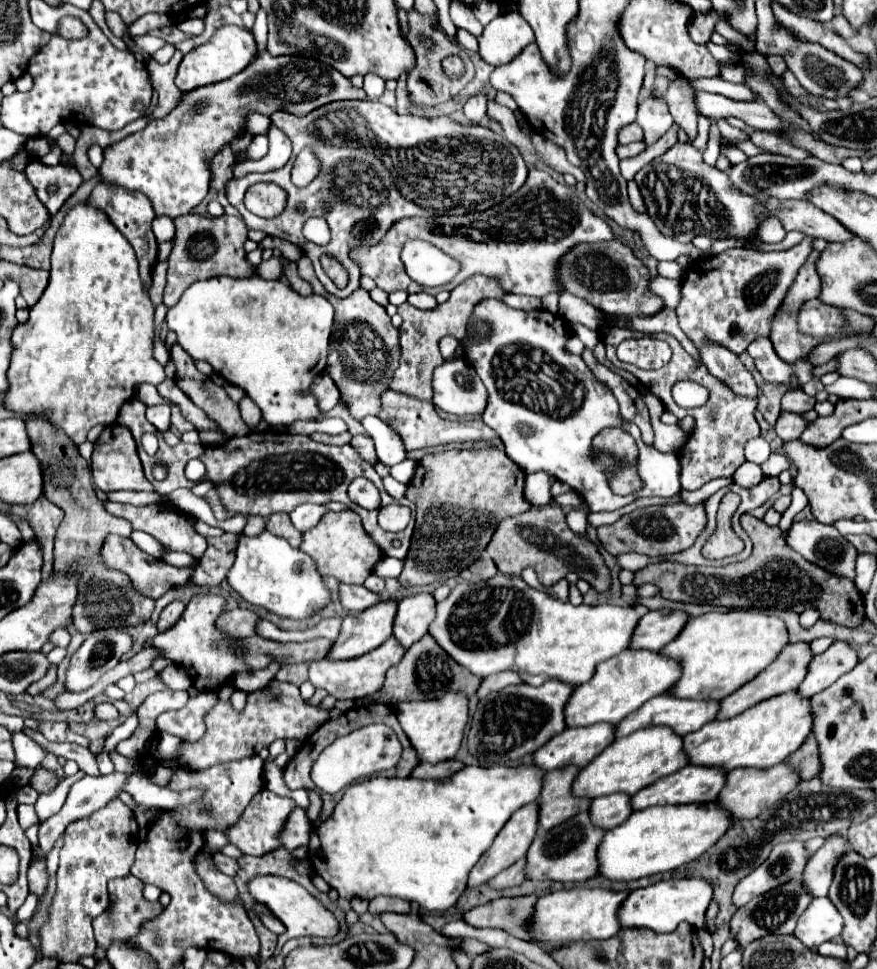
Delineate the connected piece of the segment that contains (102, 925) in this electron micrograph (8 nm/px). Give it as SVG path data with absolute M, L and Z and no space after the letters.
M129 875L129 877L117 877L117 879L111 879L111 885L109 885L109 895L111 895L111 903L109 903L109 909L95 917L93 921L93 929L95 929L95 939L97 939L97 947L101 949L109 949L111 947L111 941L121 941L121 939L129 939L131 935L137 933L139 925L143 919L151 919L155 915L159 915L163 911L163 905L157 901L157 903L151 903L143 897L143 883Z

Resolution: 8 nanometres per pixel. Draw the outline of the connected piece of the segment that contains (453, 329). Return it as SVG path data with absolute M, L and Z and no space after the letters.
M469 277L461 285L457 285L451 291L451 297L437 305L435 309L415 309L409 303L399 305L399 315L403 317L401 325L401 363L399 369L395 371L395 377L391 381L391 389L405 393L409 397L419 397L421 401L431 401L433 397L433 387L431 387L431 373L437 365L443 363L443 357L439 353L439 339L445 335L451 337L463 337L467 321L475 309L475 305L483 299L493 297L493 299L503 299L509 295L495 277Z

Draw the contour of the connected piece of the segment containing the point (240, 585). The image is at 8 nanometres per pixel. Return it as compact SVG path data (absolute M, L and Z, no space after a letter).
M263 531L259 537L241 535L237 557L225 577L225 583L237 591L243 601L265 607L269 613L285 619L305 621L331 603L331 591L315 569L315 561L269 531Z

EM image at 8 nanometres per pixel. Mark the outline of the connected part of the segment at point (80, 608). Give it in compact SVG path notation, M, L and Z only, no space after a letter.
M27 417L27 435L31 441L31 451L41 463L43 469L43 495L59 505L65 511L65 519L57 529L55 535L55 573L71 575L69 567L77 565L77 601L73 607L73 625L81 633L91 633L95 629L107 629L107 627L133 627L139 623L145 623L153 609L155 601L149 597L143 597L133 585L131 579L125 573L119 573L117 569L111 569L103 565L101 549L103 541L109 533L115 535L131 535L133 527L127 519L113 517L105 511L103 501L97 499L93 483L91 483L91 471L89 463L81 457L77 445L61 431L53 429L45 419Z

